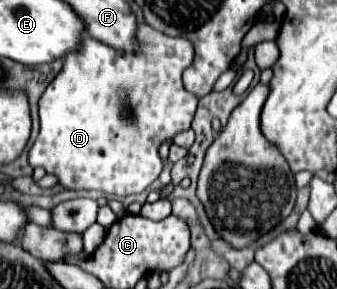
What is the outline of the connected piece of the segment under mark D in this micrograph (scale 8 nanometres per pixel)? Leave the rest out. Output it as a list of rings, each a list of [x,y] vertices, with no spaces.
[[[140,21],[142,53],[128,55],[94,39],[84,39],[82,49],[66,57],[62,71],[40,97],[40,133],[28,151],[32,169],[42,167],[60,179],[64,189],[96,189],[108,195],[136,195],[146,191],[162,171],[160,145],[180,131],[190,129],[198,97],[182,85],[182,71],[194,61],[194,47],[186,37],[168,37]]]

